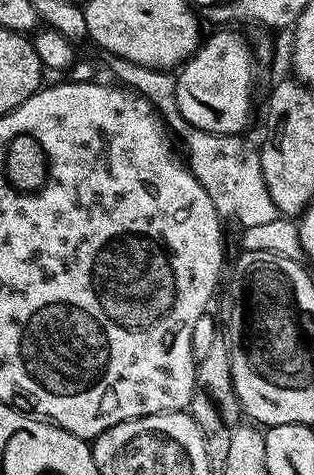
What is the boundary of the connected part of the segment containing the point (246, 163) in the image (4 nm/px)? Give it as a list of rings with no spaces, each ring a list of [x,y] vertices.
[[[111,52],[102,56],[107,68],[119,85],[138,91],[153,105],[155,111],[163,119],[163,123],[177,138],[183,140],[188,158],[187,165],[194,177],[204,187],[205,193],[216,208],[219,219],[232,220],[243,229],[274,222],[280,218],[278,207],[268,194],[267,183],[264,182],[261,151],[242,140],[243,137],[216,135],[210,131],[193,127],[179,112],[176,102],[175,82],[177,75],[168,70],[142,67],[138,63],[120,58]]]

